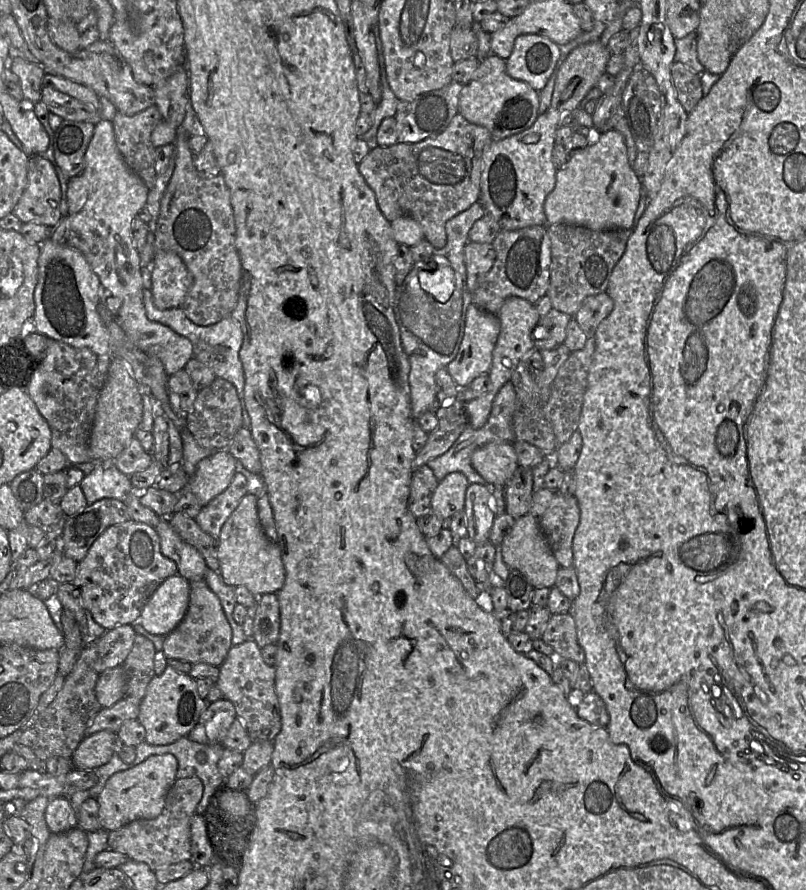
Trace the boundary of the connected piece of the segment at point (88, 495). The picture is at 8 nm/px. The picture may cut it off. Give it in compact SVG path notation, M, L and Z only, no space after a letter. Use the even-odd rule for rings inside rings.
M97 463L95 469L80 482L88 505L103 498L125 501L134 491L129 476L123 474L114 463Z

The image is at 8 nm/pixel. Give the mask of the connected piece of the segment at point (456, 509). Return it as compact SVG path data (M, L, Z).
M453 472L439 481L431 499L431 508L440 517L452 518L464 510L469 482L461 472Z

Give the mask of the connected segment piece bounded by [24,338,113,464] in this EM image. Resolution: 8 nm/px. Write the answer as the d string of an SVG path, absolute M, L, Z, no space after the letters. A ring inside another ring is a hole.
M48 338L46 356L39 362L24 389L51 429L51 447L60 450L70 464L91 462L89 438L98 396L105 384L111 355L97 355L89 348L75 348Z

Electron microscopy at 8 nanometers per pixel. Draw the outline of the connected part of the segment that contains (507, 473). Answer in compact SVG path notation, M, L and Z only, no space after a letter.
M490 442L477 448L471 456L473 468L490 487L505 486L519 467L512 442Z

